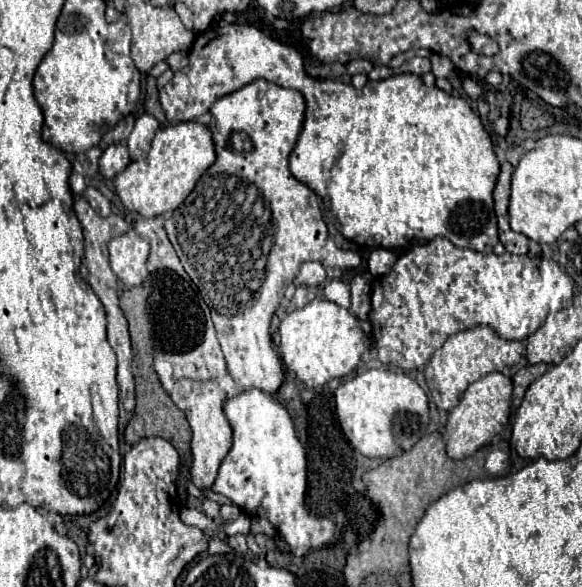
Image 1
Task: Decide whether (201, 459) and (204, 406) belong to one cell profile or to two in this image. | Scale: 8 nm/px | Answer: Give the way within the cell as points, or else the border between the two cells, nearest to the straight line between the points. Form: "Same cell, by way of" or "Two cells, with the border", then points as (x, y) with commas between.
Same cell, by way of (207, 437)

